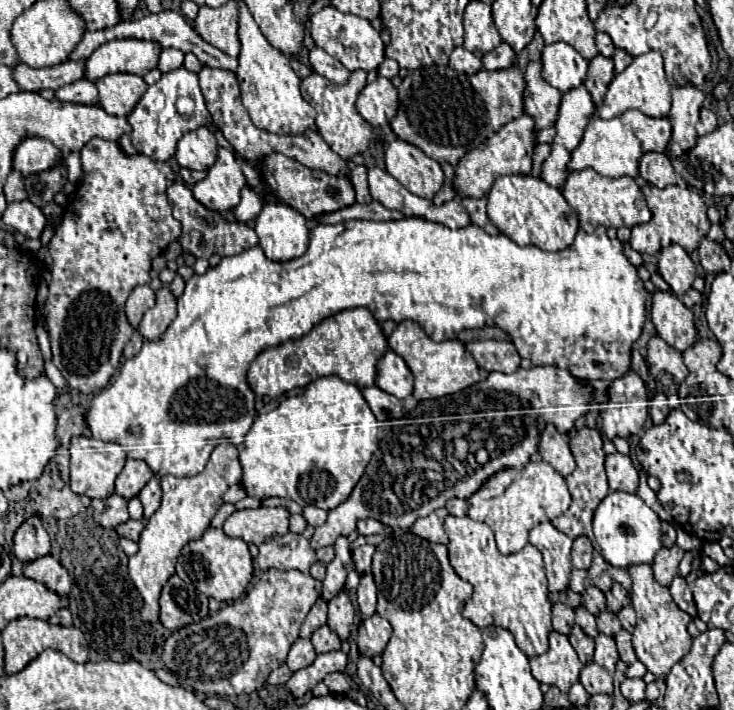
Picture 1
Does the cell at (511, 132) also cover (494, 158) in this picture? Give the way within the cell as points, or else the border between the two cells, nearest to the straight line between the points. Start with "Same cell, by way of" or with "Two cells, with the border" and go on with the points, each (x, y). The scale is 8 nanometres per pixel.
Same cell, by way of (499, 151)

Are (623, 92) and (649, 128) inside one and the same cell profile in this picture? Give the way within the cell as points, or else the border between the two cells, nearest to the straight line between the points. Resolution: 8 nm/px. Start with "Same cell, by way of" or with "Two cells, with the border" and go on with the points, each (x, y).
Two cells, with the border (594, 115), (597, 118), (608, 120), (619, 117), (626, 111), (638, 110), (644, 113), (644, 115), (648, 115), (648, 117), (660, 118), (669, 116)

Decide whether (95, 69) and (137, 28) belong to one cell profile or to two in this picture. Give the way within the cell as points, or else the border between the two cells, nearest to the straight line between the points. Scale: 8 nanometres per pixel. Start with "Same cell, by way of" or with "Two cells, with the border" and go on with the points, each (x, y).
Two cells, with the border (85, 60), (100, 45), (114, 39), (153, 41), (163, 48)

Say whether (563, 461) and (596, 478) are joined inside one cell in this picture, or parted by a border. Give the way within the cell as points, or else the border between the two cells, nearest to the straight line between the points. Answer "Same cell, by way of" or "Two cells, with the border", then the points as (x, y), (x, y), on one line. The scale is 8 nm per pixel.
Two cells, with the border (565, 478), (568, 475), (571, 475), (576, 470), (576, 462), (569, 446), (570, 440)

